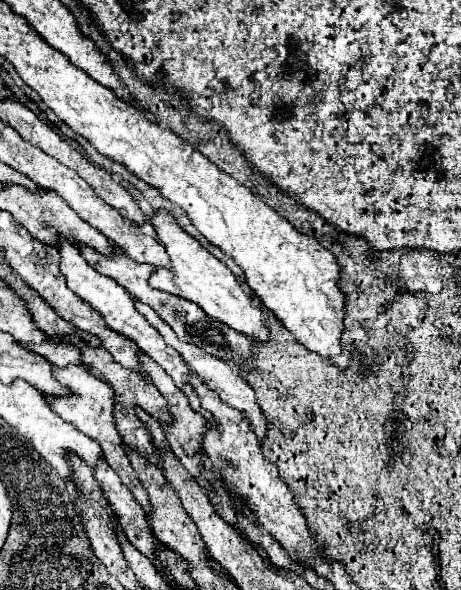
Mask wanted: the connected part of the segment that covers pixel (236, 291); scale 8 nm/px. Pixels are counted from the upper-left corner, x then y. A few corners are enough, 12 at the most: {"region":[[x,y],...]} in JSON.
{"region":[[169,210],[151,222],[171,268],[149,286],[269,340],[251,292]]}

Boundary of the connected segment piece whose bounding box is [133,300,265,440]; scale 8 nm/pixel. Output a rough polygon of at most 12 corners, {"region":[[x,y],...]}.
{"region":[[133,300],[191,370],[265,438],[251,386],[227,364],[175,336],[153,308]]}

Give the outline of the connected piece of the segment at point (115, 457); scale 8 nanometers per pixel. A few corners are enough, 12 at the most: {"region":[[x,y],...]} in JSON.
{"region":[[53,364],[69,396],[43,394],[65,422],[101,444],[109,466],[149,512],[113,424],[113,388],[77,364]]}

